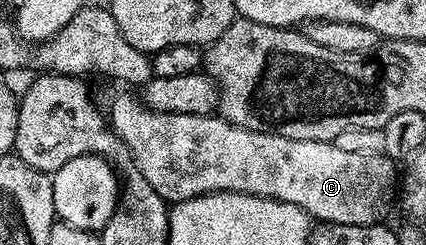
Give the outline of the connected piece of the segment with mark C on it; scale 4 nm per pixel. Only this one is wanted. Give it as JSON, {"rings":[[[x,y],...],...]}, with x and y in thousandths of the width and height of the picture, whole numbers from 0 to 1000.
{"rings":[[[279,384],[263,408],[256,510],[303,604],[317,690],[331,702],[331,718],[340,718],[340,735],[350,735],[359,784],[369,784],[369,800],[397,833],[432,824],[465,792],[556,784],[648,808],[669,833],[697,833],[697,849],[751,910],[878,922],[906,894],[899,886],[918,820],[925,808],[930,820],[932,678],[901,624],[810,620],[791,604],[784,580],[678,571],[678,555],[577,531],[505,465],[373,465],[366,449],[352,449],[343,416],[319,388],[317,400],[308,384]]]}

